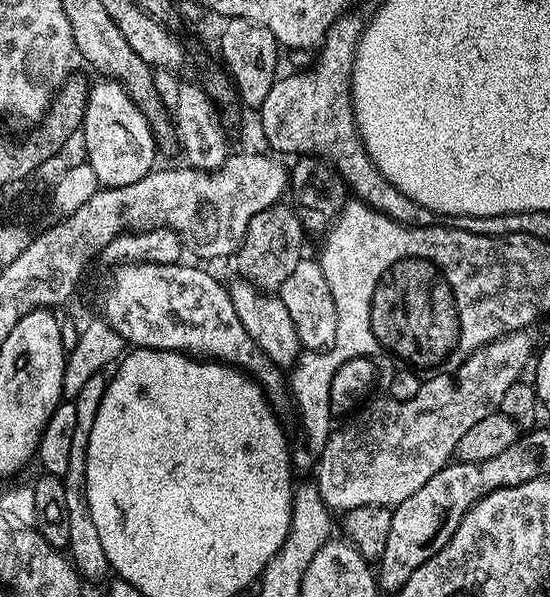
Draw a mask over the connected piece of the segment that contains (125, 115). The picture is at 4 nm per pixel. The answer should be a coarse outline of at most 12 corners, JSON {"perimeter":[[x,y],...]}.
{"perimeter":[[122,88],[92,89],[81,127],[103,188],[156,165],[147,117]]}

